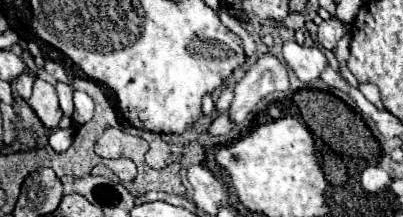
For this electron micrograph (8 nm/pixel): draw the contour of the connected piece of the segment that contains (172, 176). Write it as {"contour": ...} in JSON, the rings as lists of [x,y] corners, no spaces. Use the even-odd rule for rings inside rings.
{"contour":[[[142,161],[142,163],[138,163],[138,177],[130,183],[124,183],[124,187],[132,195],[144,195],[146,191],[166,191],[166,193],[184,195],[180,163],[170,163],[166,169],[156,171],[156,169],[150,169]]]}

